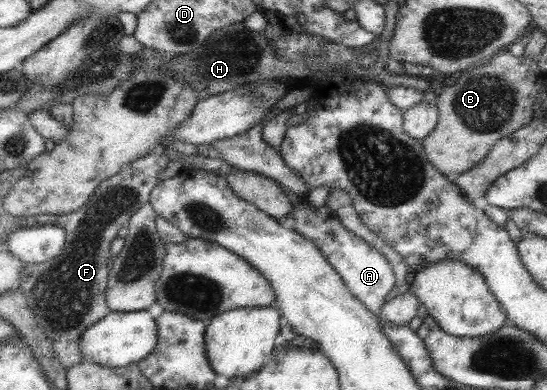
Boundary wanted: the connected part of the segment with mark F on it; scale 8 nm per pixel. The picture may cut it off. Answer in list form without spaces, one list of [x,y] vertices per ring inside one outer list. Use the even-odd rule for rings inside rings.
[[[158,150],[125,165],[117,174],[100,182],[81,208],[58,218],[58,225],[65,230],[63,250],[55,258],[37,264],[27,263],[21,270],[19,288],[35,313],[39,327],[53,342],[56,358],[66,370],[85,361],[79,350],[81,334],[110,313],[105,292],[111,242],[118,237],[119,229],[129,224],[134,211],[150,202],[151,190],[160,183],[159,174],[169,163],[170,158]]]

